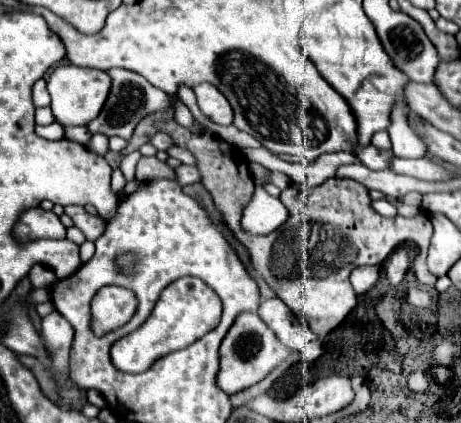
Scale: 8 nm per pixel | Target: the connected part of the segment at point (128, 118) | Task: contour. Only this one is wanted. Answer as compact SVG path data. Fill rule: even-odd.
M114 68L108 72L112 78L112 90L110 96L104 104L104 108L100 110L98 118L94 122L88 124L88 130L92 134L100 132L104 136L120 136L120 138L130 138L132 130L136 126L138 120L142 120L146 114L152 114L156 110L164 110L170 106L170 98L168 94L164 94L162 90L154 88L146 78L138 76L136 72L130 70L122 70L122 68Z

